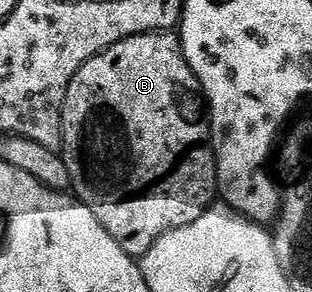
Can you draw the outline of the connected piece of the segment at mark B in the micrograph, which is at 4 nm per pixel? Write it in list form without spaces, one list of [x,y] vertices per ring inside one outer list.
[[[173,32],[140,34],[139,36],[131,36],[127,40],[119,40],[119,44],[115,44],[111,48],[104,50],[104,52],[101,54],[95,55],[95,57],[91,60],[87,60],[87,64],[83,64],[83,68],[79,68],[79,72],[75,72],[75,76],[71,79],[71,81],[69,81],[65,103],[61,106],[61,149],[59,153],[61,159],[63,159],[63,161],[65,161],[67,164],[67,172],[71,176],[72,193],[75,195],[76,201],[80,202],[82,206],[86,206],[86,208],[90,210],[90,212],[95,216],[95,220],[99,220],[99,224],[103,224],[103,228],[109,233],[111,240],[115,240],[115,244],[119,244],[119,248],[123,248],[123,252],[127,252],[127,256],[134,260],[140,260],[142,256],[145,255],[145,253],[148,252],[151,247],[153,247],[155,240],[159,240],[159,236],[163,236],[165,234],[166,230],[183,228],[187,224],[191,224],[195,220],[199,220],[199,216],[206,214],[206,212],[214,205],[215,195],[218,193],[217,160],[213,157],[213,143],[211,141],[211,131],[207,121],[207,114],[203,109],[203,102],[199,97],[198,91],[194,89],[196,86],[197,77],[194,76],[194,74],[191,72],[191,68],[185,62],[185,53],[181,51],[181,39],[176,33]]]

